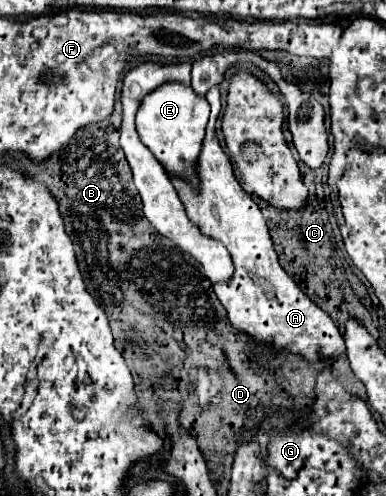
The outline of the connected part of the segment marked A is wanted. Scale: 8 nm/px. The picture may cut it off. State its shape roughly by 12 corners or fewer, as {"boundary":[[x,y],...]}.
{"boundary":[[216,138],[198,188],[168,176],[190,220],[230,252],[214,284],[236,330],[308,362],[342,334],[278,264],[266,220]]}

